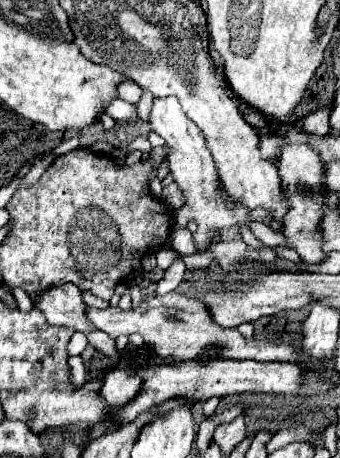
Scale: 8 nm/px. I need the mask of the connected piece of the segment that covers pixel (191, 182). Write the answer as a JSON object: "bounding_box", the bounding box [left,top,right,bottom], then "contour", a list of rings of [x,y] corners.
{"bounding_box":[150,97,284,251],"contour":[[[164,97],[164,99],[154,99],[154,109],[152,109],[152,117],[150,117],[150,127],[154,133],[158,133],[168,147],[168,163],[170,163],[170,173],[174,177],[174,181],[178,183],[178,187],[184,191],[186,195],[186,205],[174,213],[176,221],[174,221],[174,229],[186,229],[188,221],[196,221],[198,229],[192,235],[194,241],[202,247],[202,251],[206,249],[206,241],[210,237],[212,229],[222,229],[228,225],[244,225],[244,223],[264,223],[270,229],[282,233],[284,231],[284,223],[276,221],[268,209],[264,207],[256,207],[256,209],[246,209],[240,201],[234,201],[234,207],[228,207],[226,199],[222,201],[220,195],[220,177],[214,165],[214,159],[210,157],[210,153],[206,153],[206,145],[204,145],[204,137],[202,131],[182,113],[180,103],[176,97]]]}

